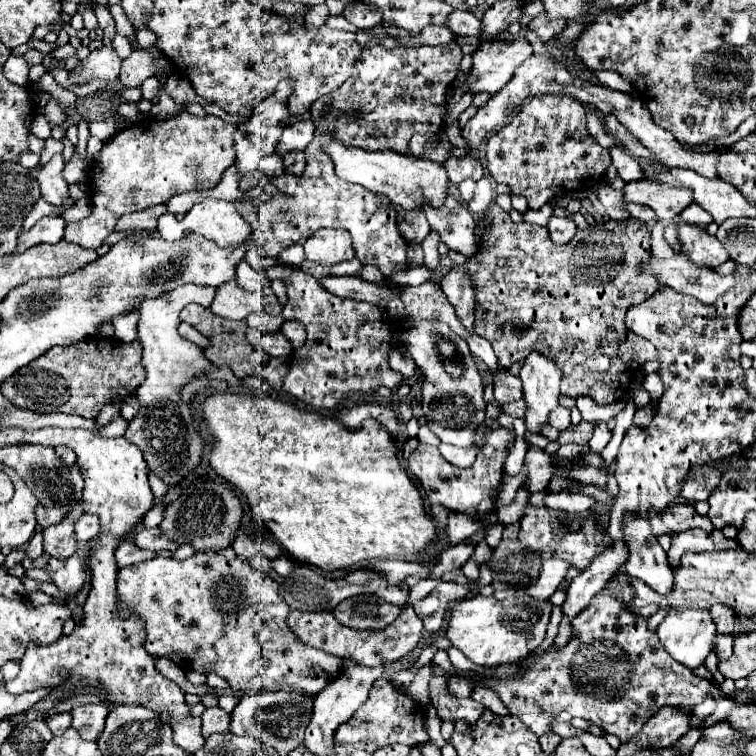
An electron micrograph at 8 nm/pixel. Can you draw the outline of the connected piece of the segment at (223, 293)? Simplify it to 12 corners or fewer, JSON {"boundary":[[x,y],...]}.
{"boundary":[[235,281],[217,287],[211,311],[247,319],[277,297],[271,289],[245,291]]}

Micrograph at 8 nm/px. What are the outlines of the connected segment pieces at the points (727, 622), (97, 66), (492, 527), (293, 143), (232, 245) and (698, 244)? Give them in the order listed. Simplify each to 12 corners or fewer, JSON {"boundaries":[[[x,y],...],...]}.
{"boundaries":[[[713,605],[717,633],[743,631],[731,607]],[[111,45],[91,51],[71,85],[117,79],[119,55]],[[501,523],[484,526],[485,541],[497,548],[502,538],[504,525]],[[313,123],[285,129],[277,151],[303,151],[313,139]],[[225,199],[193,205],[183,225],[237,249],[251,225]],[[681,223],[681,255],[715,269],[729,259],[703,227]]]}

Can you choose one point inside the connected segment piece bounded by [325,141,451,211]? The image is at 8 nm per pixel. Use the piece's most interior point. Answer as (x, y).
(409, 182)

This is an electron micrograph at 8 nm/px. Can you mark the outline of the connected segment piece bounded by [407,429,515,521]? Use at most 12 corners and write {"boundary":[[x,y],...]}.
{"boundary":[[497,429],[469,469],[419,445],[407,459],[429,503],[477,521],[497,507],[513,435]]}

